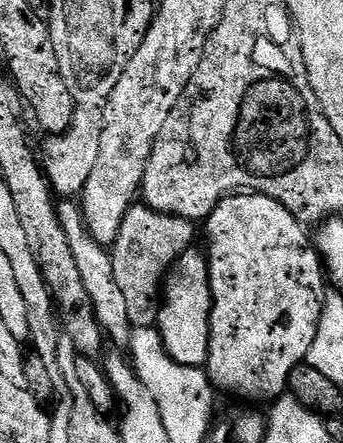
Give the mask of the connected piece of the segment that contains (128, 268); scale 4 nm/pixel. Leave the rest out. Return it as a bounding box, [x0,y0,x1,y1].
[111,203,199,329]

